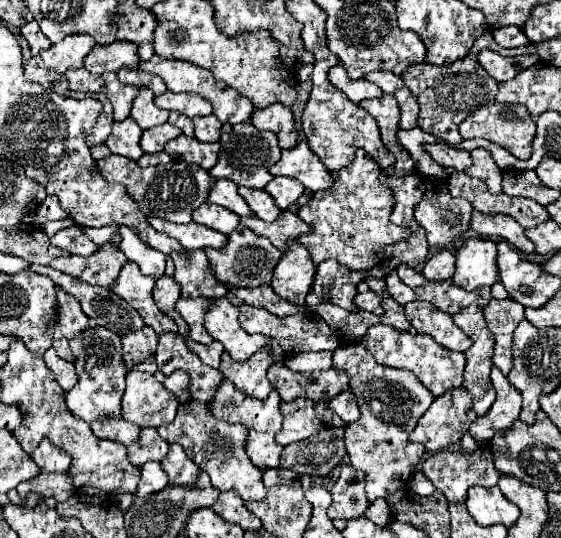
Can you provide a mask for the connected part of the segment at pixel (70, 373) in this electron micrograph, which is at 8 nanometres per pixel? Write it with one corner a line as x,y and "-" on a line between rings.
49,348
45,354
43,354
43,360
47,362
47,366
53,370
55,374
55,380
59,382
59,386
67,392
71,386
77,384
77,376
75,376
75,366
67,360
61,360
53,348

